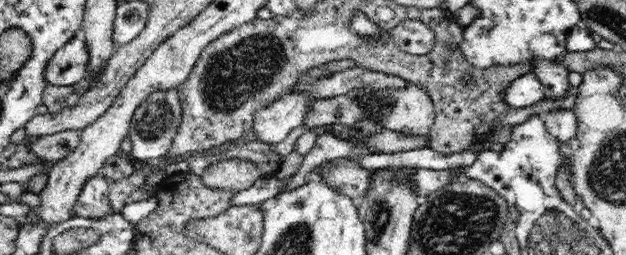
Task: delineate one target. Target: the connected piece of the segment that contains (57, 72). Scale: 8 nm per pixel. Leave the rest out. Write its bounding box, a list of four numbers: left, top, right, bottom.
[44,34,90,85]

